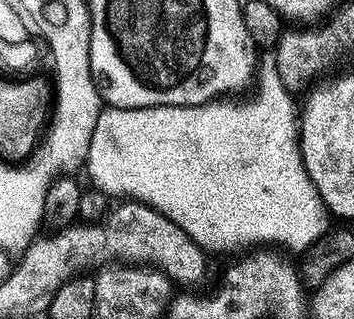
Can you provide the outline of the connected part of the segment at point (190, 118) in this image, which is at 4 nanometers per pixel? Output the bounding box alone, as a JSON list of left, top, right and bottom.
[85,56,332,255]

